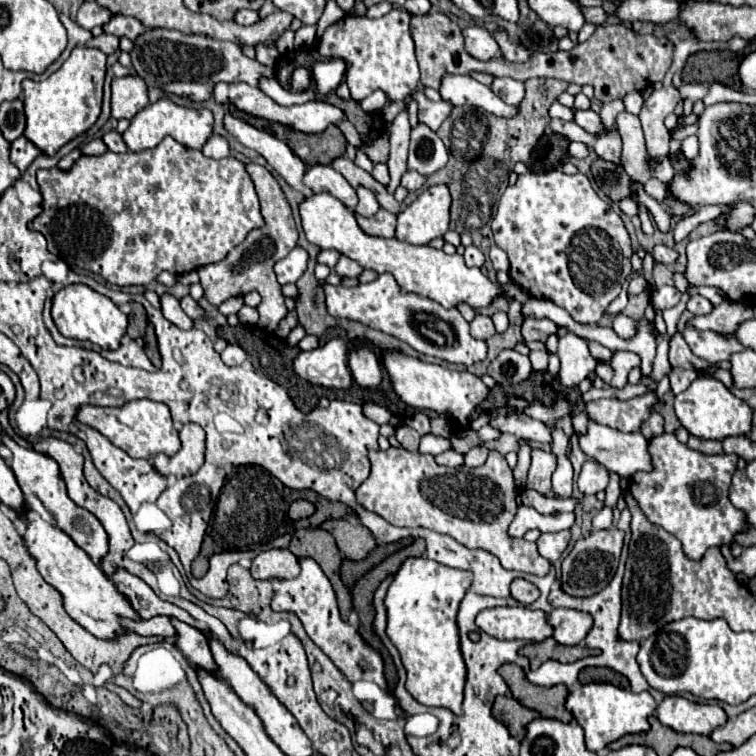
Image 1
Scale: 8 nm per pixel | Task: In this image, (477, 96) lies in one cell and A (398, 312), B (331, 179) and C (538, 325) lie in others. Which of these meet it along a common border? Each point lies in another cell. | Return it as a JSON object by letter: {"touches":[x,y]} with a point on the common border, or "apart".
{"A":"apart","B":"apart","C":"apart"}

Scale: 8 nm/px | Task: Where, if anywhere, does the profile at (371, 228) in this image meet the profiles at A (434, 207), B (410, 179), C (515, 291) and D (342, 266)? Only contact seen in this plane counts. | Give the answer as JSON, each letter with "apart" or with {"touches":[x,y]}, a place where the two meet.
{"A":{"touches":[395,225]},"B":"apart","C":{"touches":[368,233]},"D":"apart"}

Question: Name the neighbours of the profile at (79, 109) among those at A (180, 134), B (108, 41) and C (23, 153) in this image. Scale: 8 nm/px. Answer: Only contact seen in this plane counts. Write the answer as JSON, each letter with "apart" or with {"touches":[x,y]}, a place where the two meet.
{"A":"apart","B":{"touches":[97,48]},"C":{"touches":[33,143]}}

